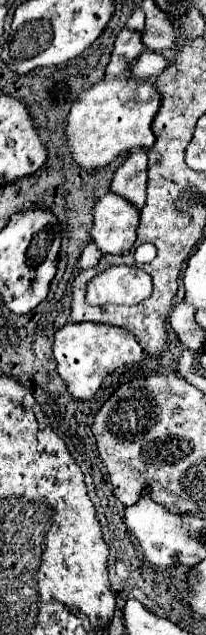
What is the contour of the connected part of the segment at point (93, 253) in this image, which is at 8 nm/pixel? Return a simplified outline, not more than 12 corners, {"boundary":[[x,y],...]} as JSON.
{"boundary":[[93,243],[83,250],[79,265],[91,269],[103,253]]}

